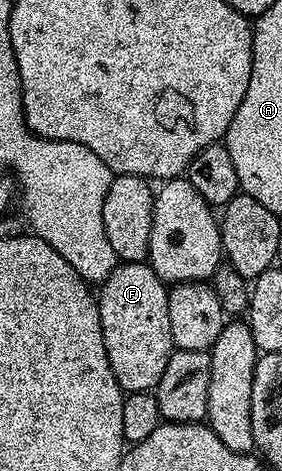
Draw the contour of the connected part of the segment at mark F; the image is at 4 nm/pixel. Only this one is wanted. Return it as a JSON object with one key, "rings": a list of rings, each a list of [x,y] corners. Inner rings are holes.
{"rings":[[[127,261],[118,264],[113,274],[100,282],[99,289],[97,310],[103,343],[119,387],[126,394],[156,390],[163,371],[167,371],[167,359],[171,359],[175,351],[166,282],[145,261]]]}

